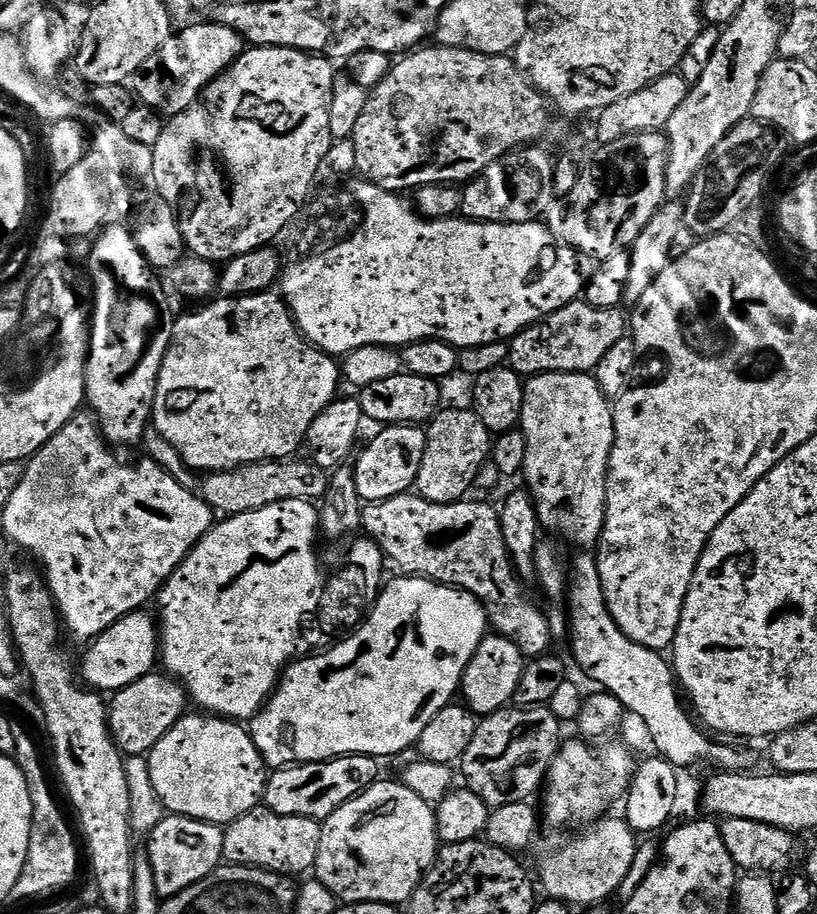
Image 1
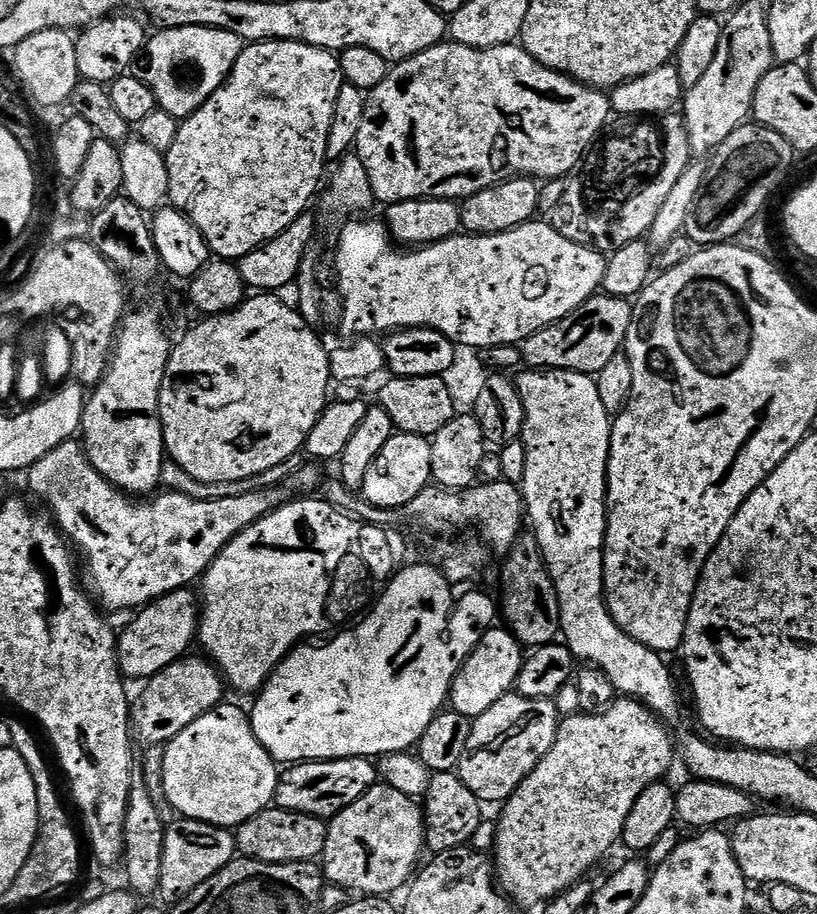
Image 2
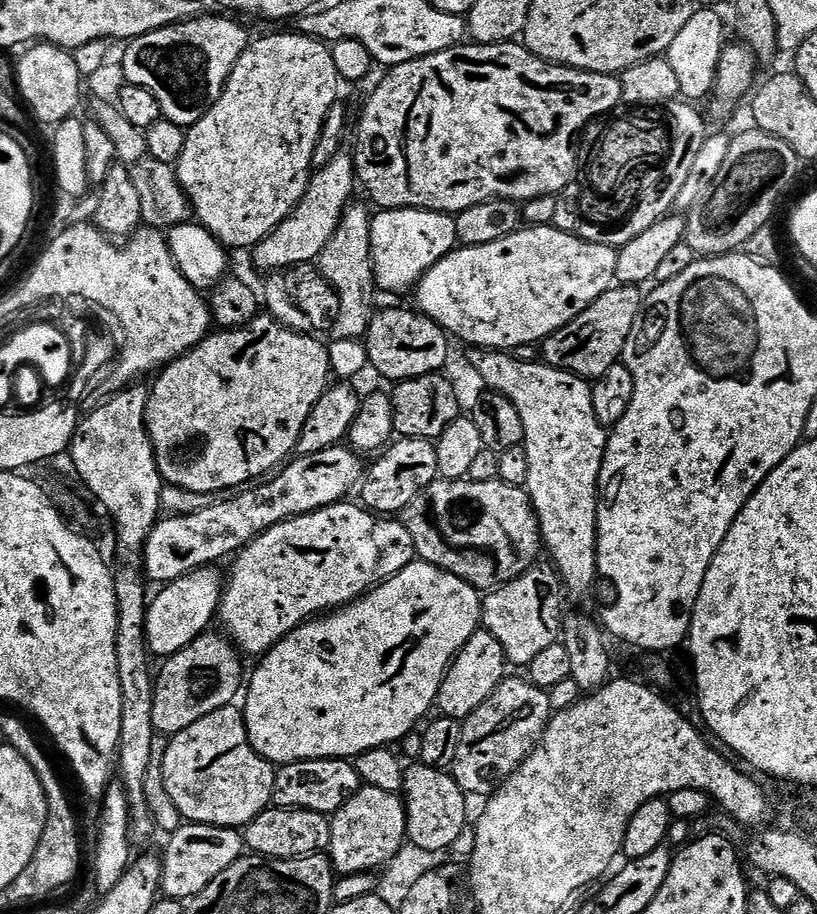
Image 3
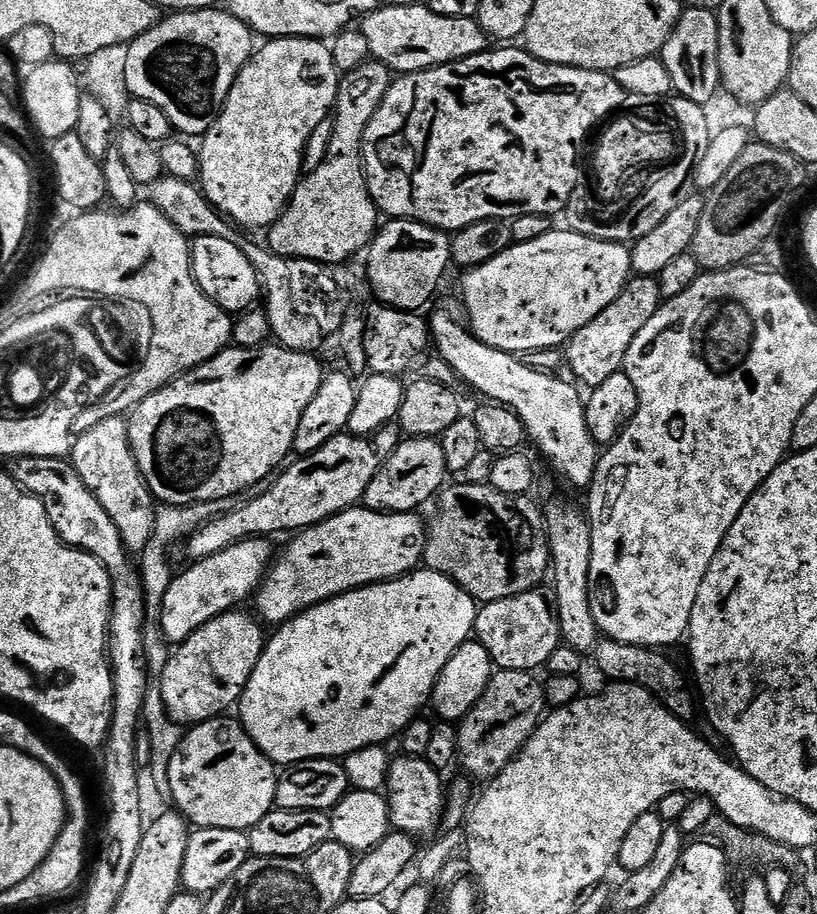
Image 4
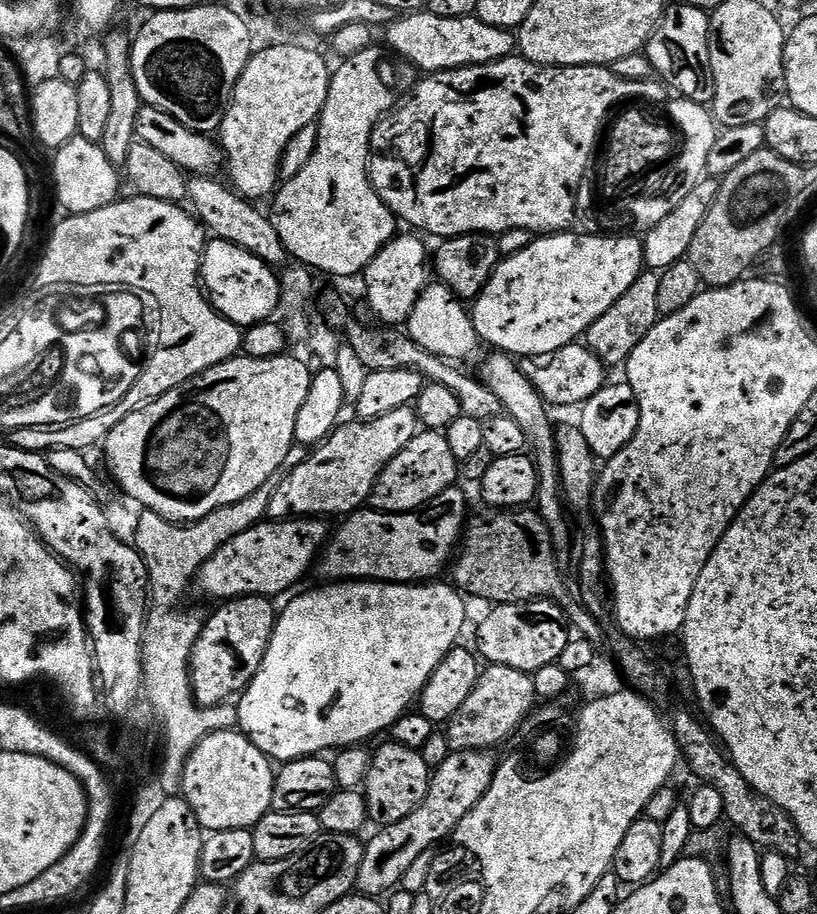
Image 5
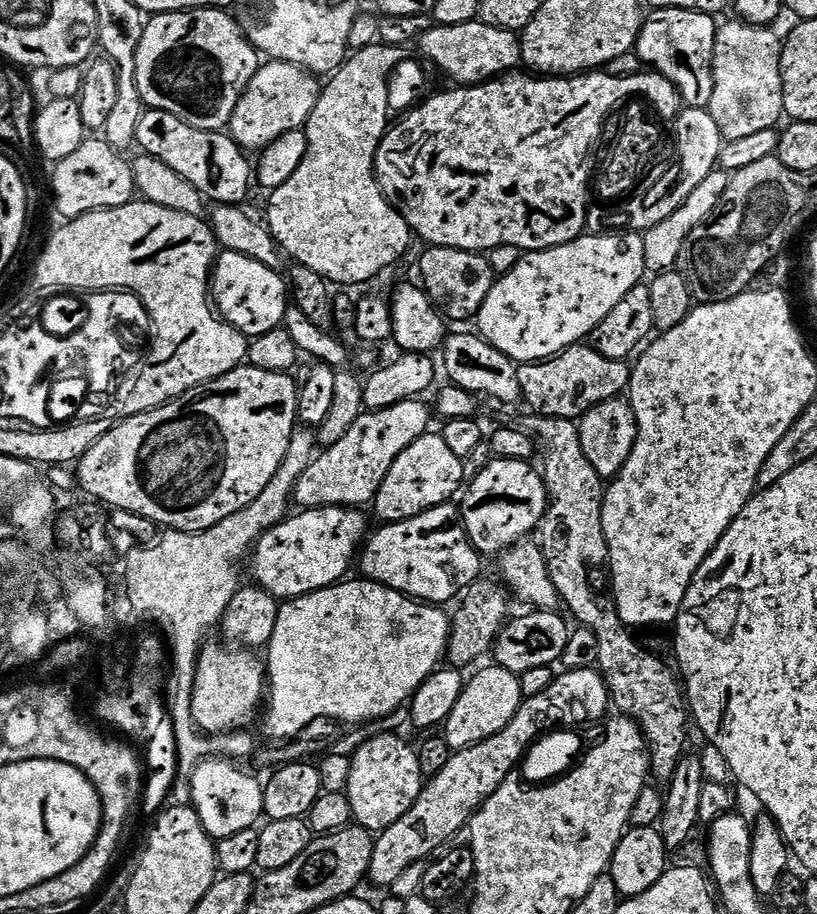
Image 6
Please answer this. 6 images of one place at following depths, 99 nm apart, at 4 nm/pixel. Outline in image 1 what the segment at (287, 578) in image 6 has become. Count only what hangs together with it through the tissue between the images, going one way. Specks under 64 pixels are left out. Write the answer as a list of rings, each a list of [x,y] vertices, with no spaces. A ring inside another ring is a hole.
[[[147,611],[131,612],[122,617],[114,626],[110,626],[101,636],[87,645],[88,653],[84,656],[84,676],[89,680],[93,689],[104,694],[115,694],[122,691],[126,686],[138,682],[138,678],[153,675],[155,664],[158,664],[158,657],[162,652],[160,640],[160,629],[157,621],[147,616]]]

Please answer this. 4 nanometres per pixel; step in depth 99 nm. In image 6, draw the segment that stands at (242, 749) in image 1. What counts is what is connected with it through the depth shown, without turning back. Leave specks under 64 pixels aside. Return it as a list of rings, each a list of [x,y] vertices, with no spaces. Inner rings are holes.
[[[232,758],[202,760],[192,771],[192,803],[202,826],[219,842],[242,830],[256,828],[264,816],[264,784]]]

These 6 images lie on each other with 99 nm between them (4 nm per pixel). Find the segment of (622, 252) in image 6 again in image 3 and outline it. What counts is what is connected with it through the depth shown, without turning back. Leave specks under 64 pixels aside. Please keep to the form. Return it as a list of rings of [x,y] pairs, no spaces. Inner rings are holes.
[[[524,226],[498,242],[457,247],[416,285],[415,307],[449,337],[457,336],[476,350],[539,345],[617,283],[613,245],[582,240],[556,227]]]

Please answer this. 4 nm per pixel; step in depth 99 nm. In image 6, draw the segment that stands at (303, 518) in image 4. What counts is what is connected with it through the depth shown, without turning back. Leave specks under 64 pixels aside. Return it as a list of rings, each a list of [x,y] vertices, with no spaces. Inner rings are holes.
[[[417,398],[398,402],[398,406],[386,406],[375,410],[366,410],[346,430],[338,442],[327,445],[313,460],[312,465],[298,478],[294,493],[295,503],[301,509],[318,507],[344,507],[371,505],[375,501],[378,490],[390,474],[390,466],[394,466],[394,458],[406,450],[418,438],[429,435],[434,412],[424,405],[423,399]]]

